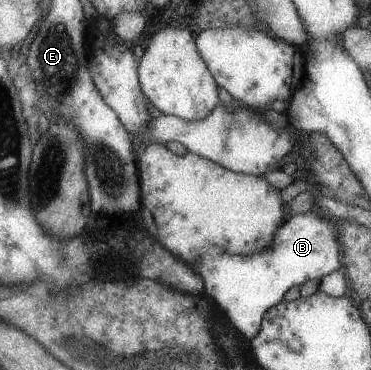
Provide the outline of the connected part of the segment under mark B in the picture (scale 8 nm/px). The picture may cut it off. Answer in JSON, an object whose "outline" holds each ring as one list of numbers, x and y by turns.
{"outline":[[311,209,296,217,290,216,274,233,274,241,254,255,228,255,226,251,210,245,200,259,191,265,192,271,204,282,206,295,218,305,226,320,247,340,258,335,266,309,278,304,282,295,308,279,320,280,330,271,338,270,338,245,334,239,336,223,318,215]]}

